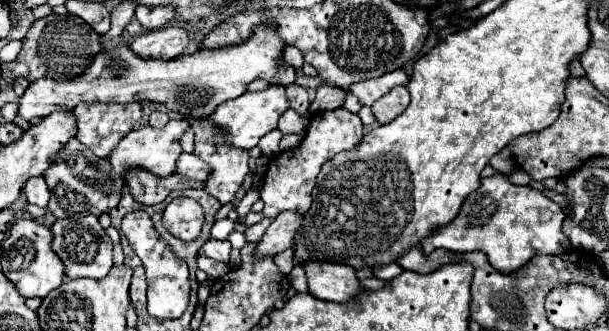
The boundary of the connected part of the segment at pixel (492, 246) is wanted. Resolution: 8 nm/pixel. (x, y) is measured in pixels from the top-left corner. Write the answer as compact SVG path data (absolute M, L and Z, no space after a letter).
M491 175L483 179L481 187L467 197L455 223L435 229L421 241L423 253L433 253L435 249L449 251L483 251L489 263L503 273L521 269L535 255L561 255L573 249L571 241L563 233L563 211L561 207L545 197L541 191L531 187L517 187L505 175Z

